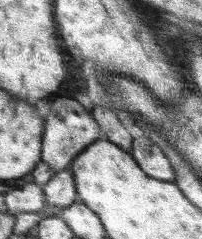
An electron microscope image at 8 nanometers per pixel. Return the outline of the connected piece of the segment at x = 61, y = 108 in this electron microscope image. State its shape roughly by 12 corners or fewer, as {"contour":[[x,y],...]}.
{"contour":[[52,99],[42,161],[65,170],[101,130],[77,100]]}

